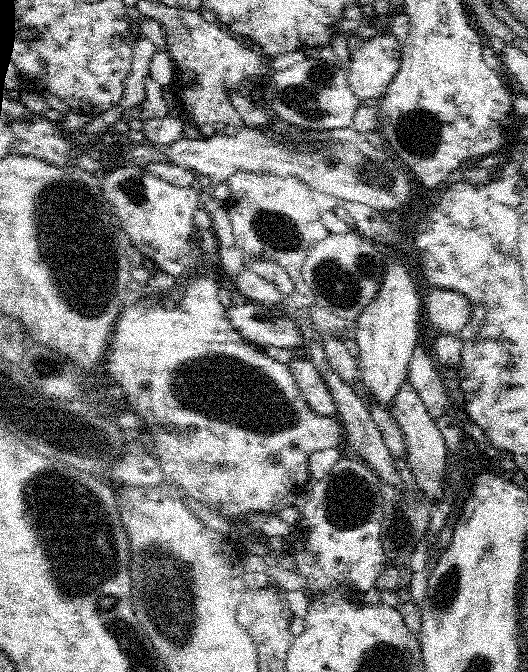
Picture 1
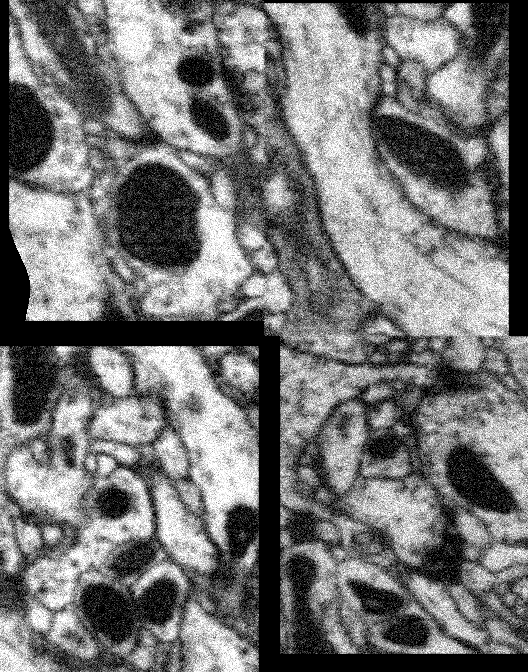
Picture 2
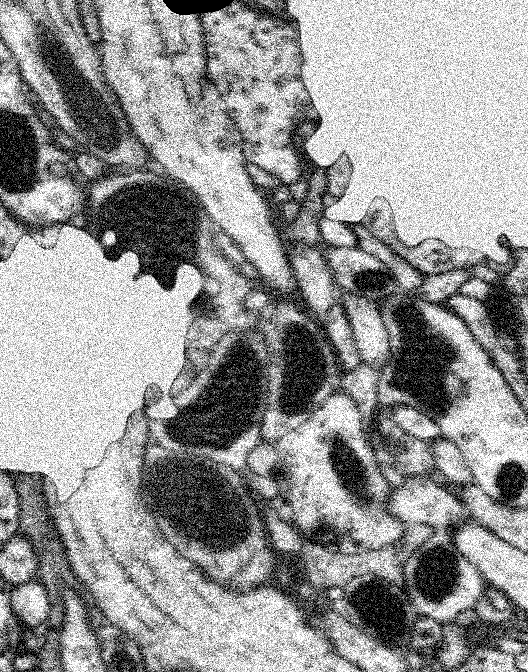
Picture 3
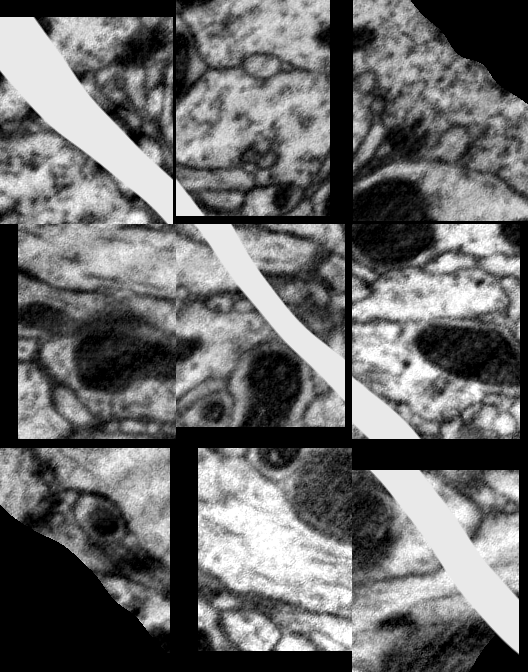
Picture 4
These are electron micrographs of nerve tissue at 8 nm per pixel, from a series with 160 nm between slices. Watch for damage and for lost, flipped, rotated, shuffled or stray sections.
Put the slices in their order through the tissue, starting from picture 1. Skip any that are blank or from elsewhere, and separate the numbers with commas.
1, 2, 3, 4

